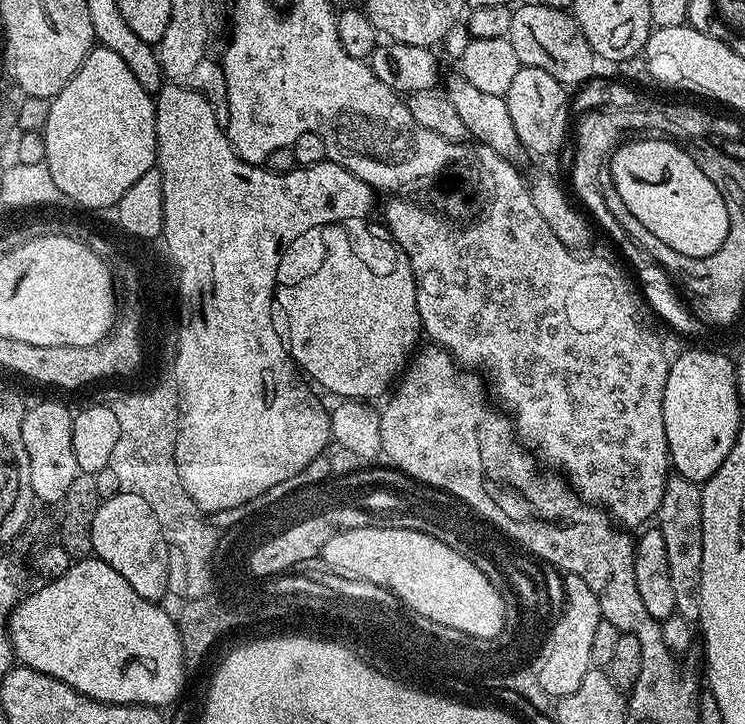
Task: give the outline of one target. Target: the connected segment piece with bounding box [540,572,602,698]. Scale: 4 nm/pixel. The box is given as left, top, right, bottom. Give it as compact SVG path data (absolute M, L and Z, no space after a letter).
M570 572L563 577L563 581L568 604L572 604L572 608L568 608L568 616L564 616L564 620L556 625L556 632L548 640L547 655L540 668L540 682L546 694L552 698L574 694L574 690L578 690L582 683L582 678L586 678L589 668L592 667L590 641L594 638L594 629L602 619L600 603L594 590L586 586L586 578L578 578L578 574Z

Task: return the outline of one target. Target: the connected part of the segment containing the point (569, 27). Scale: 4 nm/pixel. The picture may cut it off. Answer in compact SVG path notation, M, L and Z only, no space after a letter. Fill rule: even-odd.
M543 2L517 7L506 39L510 46L514 46L514 54L518 54L523 67L546 70L550 78L558 78L558 82L565 86L582 86L597 75L596 51L590 42L586 42L575 18L562 9L551 8Z

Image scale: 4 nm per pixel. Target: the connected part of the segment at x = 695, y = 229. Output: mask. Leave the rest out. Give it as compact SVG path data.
M652 138L650 160L620 160L615 166L617 184L620 192L624 192L624 200L628 200L628 208L644 220L644 228L656 233L662 242L668 243L677 252L690 258L706 258L722 246L727 234L722 231L722 205L720 196L715 196L714 189L706 186L706 181L698 178L693 167L694 156L691 151L683 152L676 144L662 138Z

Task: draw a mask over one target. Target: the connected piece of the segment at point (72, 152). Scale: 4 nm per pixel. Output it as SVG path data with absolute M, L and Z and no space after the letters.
M93 47L82 66L70 78L68 85L50 101L50 118L44 127L46 158L44 163L58 186L61 197L73 200L84 208L111 209L157 163L156 155L156 101L134 78L134 70L114 50Z

